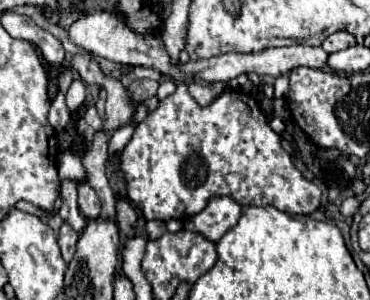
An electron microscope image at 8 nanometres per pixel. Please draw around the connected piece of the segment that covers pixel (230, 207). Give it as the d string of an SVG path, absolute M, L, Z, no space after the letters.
M212 197L208 205L188 219L188 229L204 233L210 241L218 241L242 215L242 205L232 197Z

